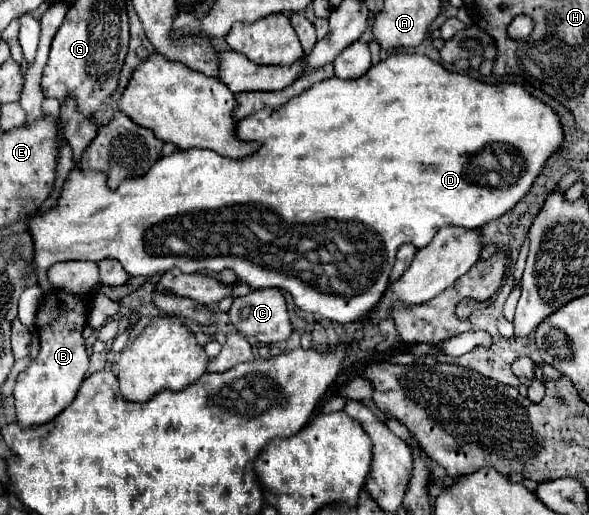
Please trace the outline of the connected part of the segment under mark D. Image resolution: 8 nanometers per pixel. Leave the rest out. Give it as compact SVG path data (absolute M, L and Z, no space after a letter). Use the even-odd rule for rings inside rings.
M392 54L380 64L372 66L368 74L356 80L340 80L332 76L312 86L312 90L306 90L304 94L300 94L300 98L292 98L292 102L288 102L280 110L260 110L252 114L250 118L238 122L236 130L238 130L238 136L242 136L244 140L256 140L262 144L262 148L242 160L232 160L208 149L192 148L184 152L174 152L170 156L162 156L160 162L152 166L150 174L140 176L140 178L128 178L128 182L122 182L118 190L110 190L106 186L104 174L82 172L80 168L72 170L63 186L58 206L48 210L46 214L36 214L30 222L32 238L36 238L34 260L38 264L38 280L40 280L38 284L42 286L42 290L54 288L46 280L46 270L52 264L62 262L62 260L100 262L104 258L116 258L120 260L120 264L130 276L154 276L154 274L170 272L172 268L178 268L186 274L208 270L208 268L212 272L232 268L238 280L250 284L252 288L288 290L296 306L304 312L320 314L322 318L336 320L340 324L358 322L378 304L378 298L382 298L388 286L388 276L394 266L398 246L408 244L408 242L414 246L426 246L442 226L462 226L466 230L478 230L498 220L500 216L510 212L530 192L534 180L538 178L538 174L542 172L550 156L556 154L556 150L560 150L564 142L564 130L562 130L558 112L552 106L544 104L540 98L528 94L524 86L516 82L488 84L488 82L474 80L466 74L448 72L446 68L442 68L440 64L432 62L428 56L422 56L422 54ZM502 152L508 152L506 156L512 156L510 166L506 164L506 156Z

